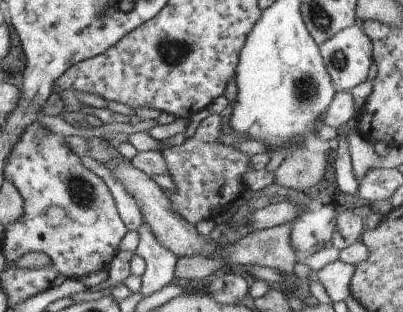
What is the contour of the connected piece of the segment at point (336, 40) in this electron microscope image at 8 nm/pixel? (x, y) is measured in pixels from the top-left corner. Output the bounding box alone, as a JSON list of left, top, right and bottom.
[319,23,372,92]

